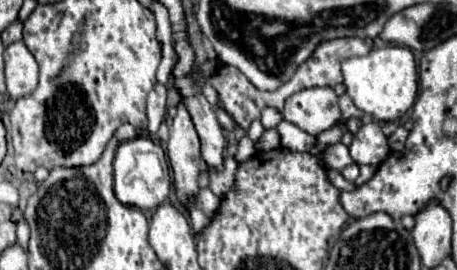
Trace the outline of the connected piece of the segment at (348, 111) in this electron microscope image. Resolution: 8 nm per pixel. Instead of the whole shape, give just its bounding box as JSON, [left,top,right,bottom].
[338,94,364,122]

